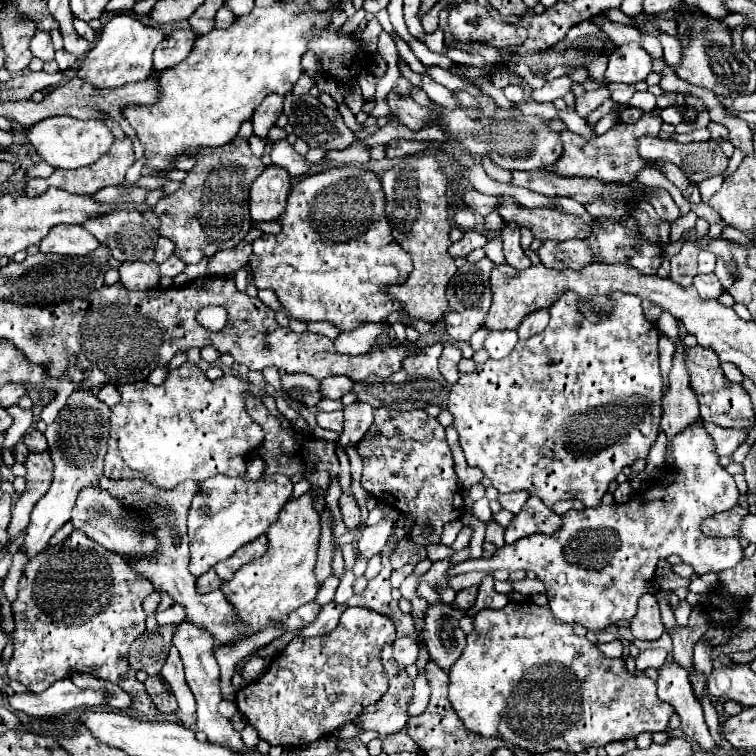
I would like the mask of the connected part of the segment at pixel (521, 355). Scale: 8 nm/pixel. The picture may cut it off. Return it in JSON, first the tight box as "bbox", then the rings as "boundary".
{"bbox":[446,292,662,508],"boundary":[[[566,292],[560,296],[560,300],[550,308],[550,324],[544,332],[538,336],[532,336],[528,340],[518,340],[516,348],[512,354],[508,354],[502,360],[492,360],[488,358],[484,364],[476,364],[474,372],[470,374],[460,374],[460,380],[452,386],[448,394],[446,408],[454,416],[452,426],[456,428],[460,436],[460,446],[464,450],[466,462],[470,466],[476,466],[484,472],[484,476],[492,482],[492,486],[498,492],[516,492],[516,490],[528,490],[532,496],[538,496],[548,508],[560,500],[580,500],[584,506],[598,506],[602,496],[608,490],[608,484],[616,480],[616,476],[630,466],[638,458],[646,458],[648,450],[656,442],[656,436],[660,432],[660,416],[662,416],[662,378],[660,378],[660,368],[658,368],[658,328],[652,324],[640,306],[640,300],[632,294],[622,294],[616,292],[612,294],[616,300],[616,308],[608,318],[598,320],[596,324],[586,320],[580,310],[576,308],[578,296],[572,292]]]}

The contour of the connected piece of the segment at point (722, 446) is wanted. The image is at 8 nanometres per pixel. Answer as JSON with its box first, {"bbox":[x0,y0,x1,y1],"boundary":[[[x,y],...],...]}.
{"bbox":[704,422,746,456],"boundary":[[[704,422],[704,430],[708,432],[708,436],[712,436],[718,456],[730,456],[746,440],[746,432],[744,430],[716,428],[714,424],[708,424],[708,422]]]}

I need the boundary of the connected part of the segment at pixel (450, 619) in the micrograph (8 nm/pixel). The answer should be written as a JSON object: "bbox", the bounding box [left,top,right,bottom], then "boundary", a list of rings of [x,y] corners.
{"bbox":[422,602,466,670],"boundary":[[[436,602],[426,608],[422,636],[432,660],[442,670],[448,670],[460,658],[466,646],[466,634],[458,626],[458,620],[462,616],[462,610],[452,608],[444,602]]]}

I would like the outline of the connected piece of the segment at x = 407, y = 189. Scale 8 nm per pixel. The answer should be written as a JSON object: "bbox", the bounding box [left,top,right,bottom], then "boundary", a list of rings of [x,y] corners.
{"bbox":[382,156,456,322],"boundary":[[[406,156],[394,162],[394,166],[390,170],[384,172],[382,176],[382,188],[384,188],[384,196],[386,196],[386,218],[390,222],[392,228],[392,236],[394,240],[412,256],[412,272],[408,276],[408,280],[404,284],[396,284],[388,288],[388,296],[392,296],[392,300],[402,304],[402,312],[406,312],[410,318],[416,320],[424,320],[424,322],[438,322],[442,318],[442,314],[448,308],[448,300],[446,300],[446,286],[450,282],[450,278],[456,272],[454,260],[448,254],[450,248],[450,208],[446,202],[446,176],[440,170],[440,164],[434,156]]]}

